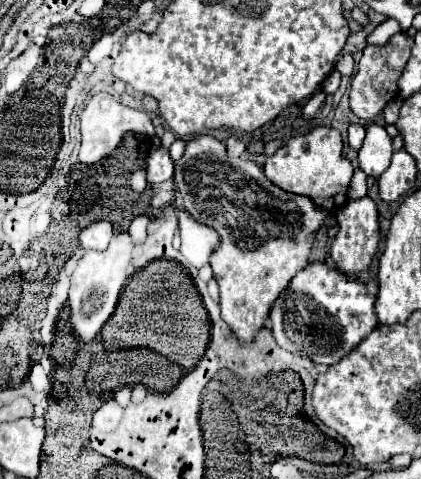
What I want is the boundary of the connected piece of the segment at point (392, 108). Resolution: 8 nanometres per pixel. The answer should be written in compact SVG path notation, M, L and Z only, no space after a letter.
M396 98L387 103L383 110L384 120L387 124L395 124L399 118L399 111L402 105L402 100Z

